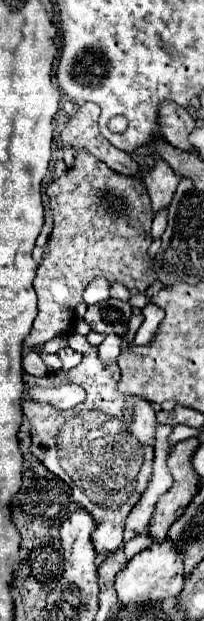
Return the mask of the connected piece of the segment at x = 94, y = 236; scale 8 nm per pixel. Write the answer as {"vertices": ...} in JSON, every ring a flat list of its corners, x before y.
{"vertices":[[84,152,74,156,74,166,68,168,60,178,48,184,46,194,50,198,50,208,54,216,54,226,50,234,50,242,44,252,44,260,38,266,36,278,34,278,34,290,38,294,38,316,34,320,34,326,24,340,24,346,36,348,42,342,48,342,56,336,70,336,76,324,76,306,82,302,82,292,94,278,106,278,110,284,120,282,124,284,130,294,142,294,154,280,156,274,150,270,150,262,146,260,144,266,144,248,148,250,152,238,150,238,150,224,154,218,154,212,150,208,148,192,140,178,122,176,112,172,106,164,96,160,96,156]]}

